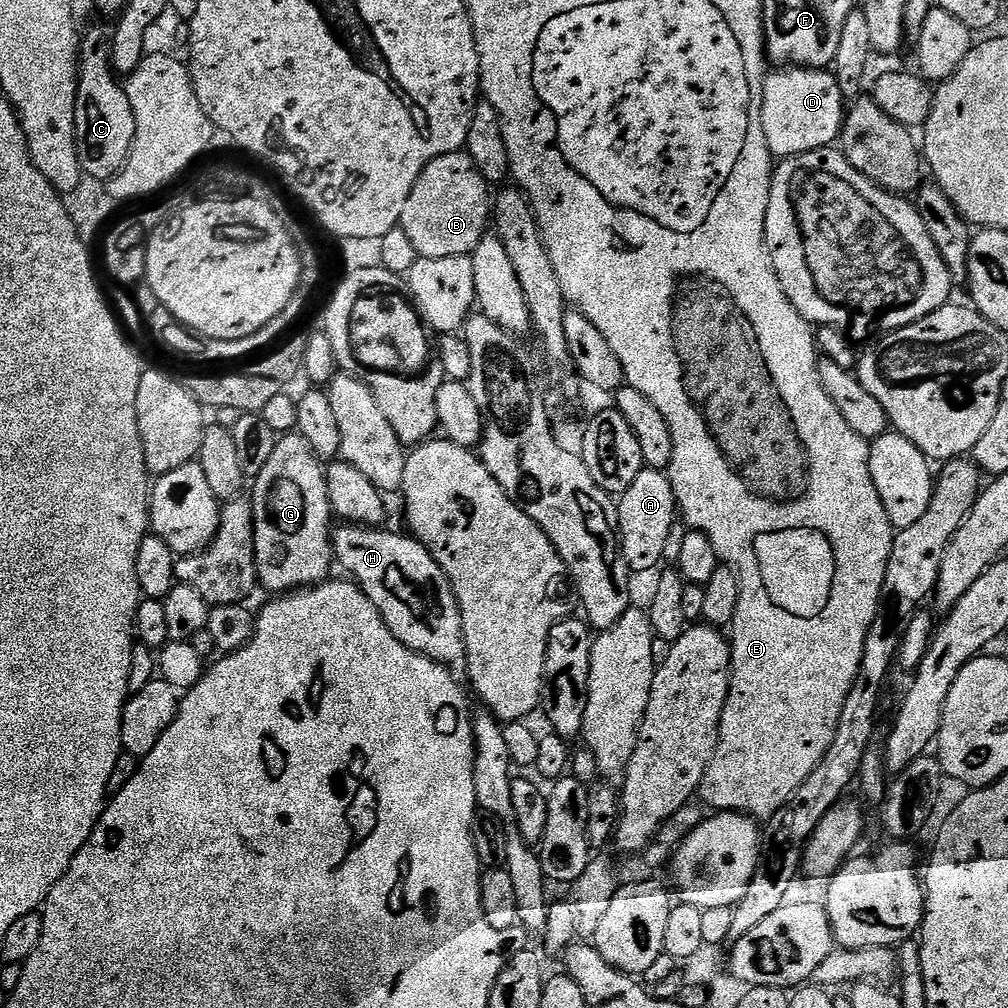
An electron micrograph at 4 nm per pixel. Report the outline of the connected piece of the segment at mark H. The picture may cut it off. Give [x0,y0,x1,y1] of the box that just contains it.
[332,522,466,666]

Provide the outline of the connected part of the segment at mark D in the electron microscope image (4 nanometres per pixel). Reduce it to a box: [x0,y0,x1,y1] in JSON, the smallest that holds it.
[762,66,846,157]

